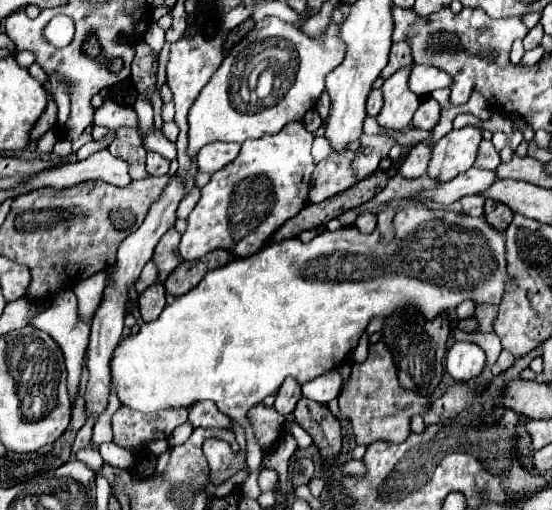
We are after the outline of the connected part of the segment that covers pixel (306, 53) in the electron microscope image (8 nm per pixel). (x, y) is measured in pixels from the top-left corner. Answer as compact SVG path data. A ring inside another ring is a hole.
M269 16L255 24L255 28L227 54L211 82L201 90L197 102L189 112L189 158L197 160L199 150L215 140L245 142L249 138L261 138L265 134L277 134L289 122L299 122L307 110L315 108L321 92L325 90L325 76L343 62L345 44L339 40L339 26L329 24L321 40L309 38L299 22L285 22ZM267 60L275 74L273 90L263 104L251 104L247 96L247 80L241 80L249 62Z

